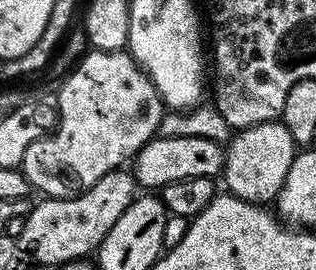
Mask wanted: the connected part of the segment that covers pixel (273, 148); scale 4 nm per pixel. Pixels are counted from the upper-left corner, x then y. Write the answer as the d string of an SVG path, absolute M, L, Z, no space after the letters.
M280 121L248 127L232 137L234 139L225 147L223 168L223 180L229 186L226 187L228 194L248 203L272 204L287 181L287 173L299 150L298 144L293 142L291 133L287 133Z

